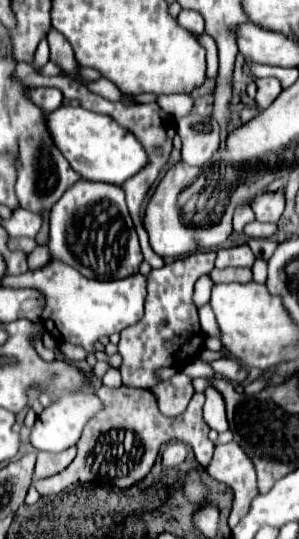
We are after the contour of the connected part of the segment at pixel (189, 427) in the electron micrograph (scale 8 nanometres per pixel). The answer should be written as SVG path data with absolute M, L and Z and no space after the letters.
M99 387L97 395L103 401L103 411L97 413L85 427L79 443L77 443L77 457L73 463L61 471L59 475L37 479L33 481L35 489L41 495L57 495L65 487L73 483L87 483L87 481L99 481L101 485L115 485L119 489L131 487L139 483L153 467L159 447L163 443L169 443L171 439L179 439L187 445L191 445L195 459L201 467L207 467L215 445L209 441L209 425L203 421L201 409L205 403L203 393L195 393L189 401L185 413L181 413L179 419L165 417L157 407L157 397L149 389L133 389L133 387Z

